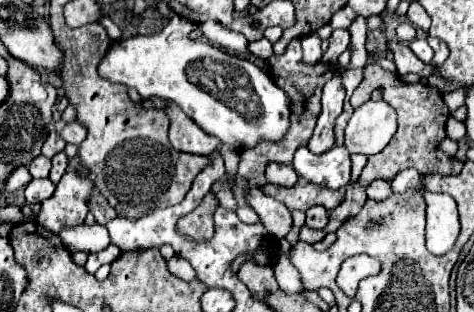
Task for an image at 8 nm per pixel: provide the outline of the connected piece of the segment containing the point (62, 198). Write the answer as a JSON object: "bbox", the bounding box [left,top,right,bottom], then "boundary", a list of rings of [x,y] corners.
{"bbox":[38,171,94,233],"boundary":[[[68,171],[56,185],[54,195],[48,201],[42,201],[38,225],[58,233],[62,227],[84,223],[92,195],[94,183],[88,177],[82,177],[78,171]]]}

